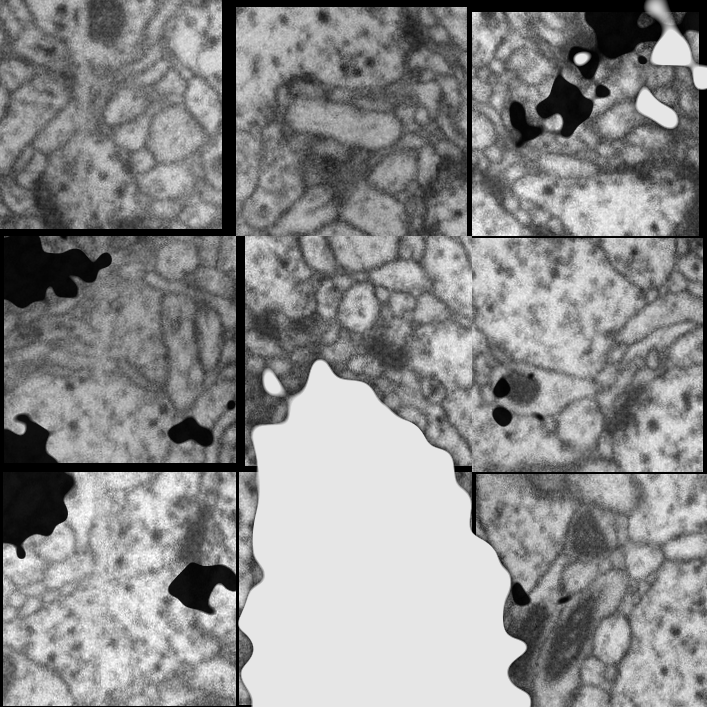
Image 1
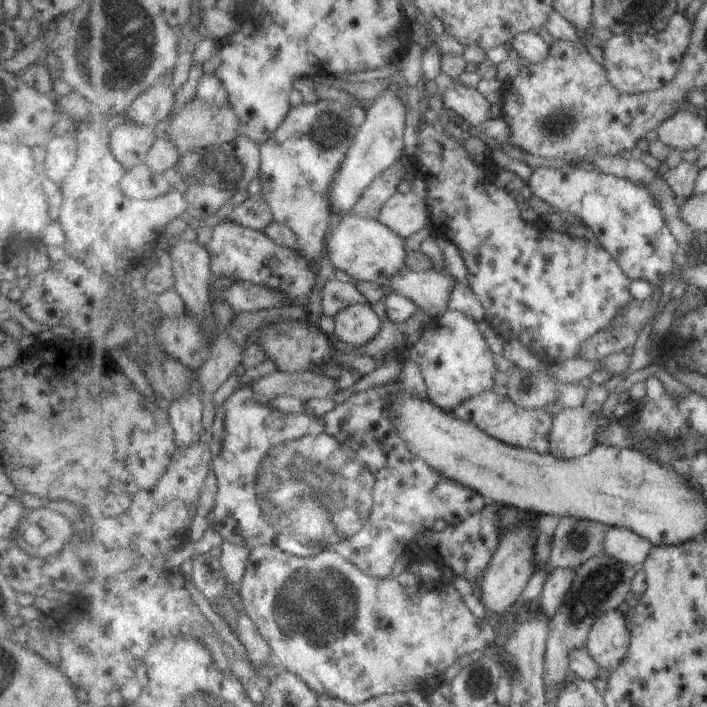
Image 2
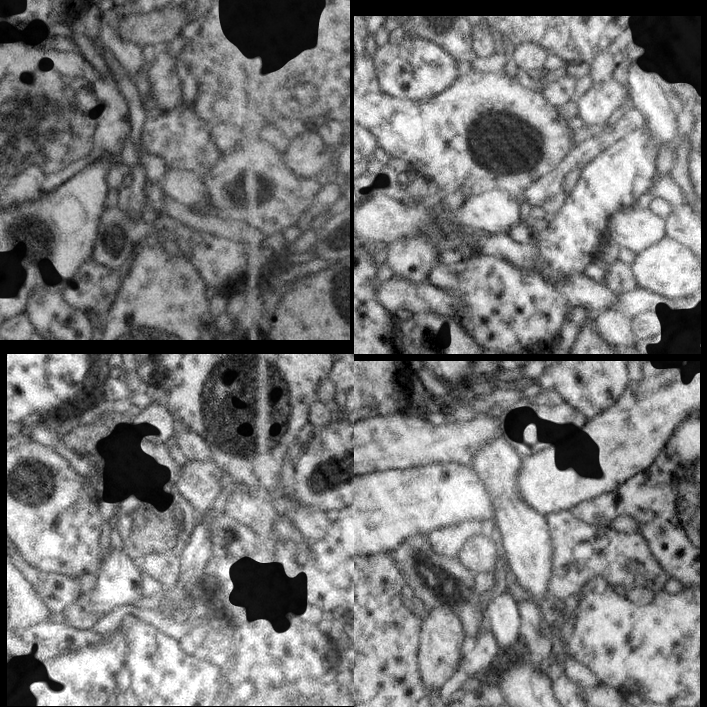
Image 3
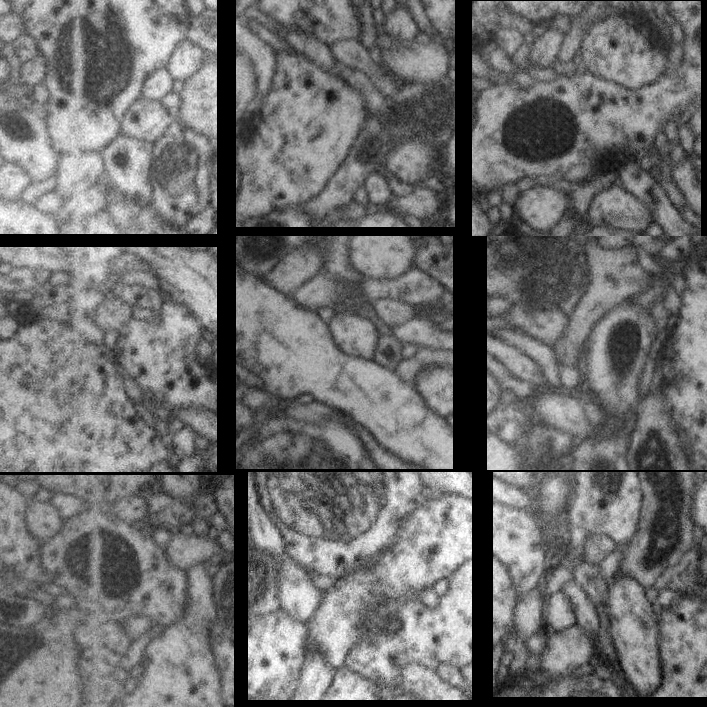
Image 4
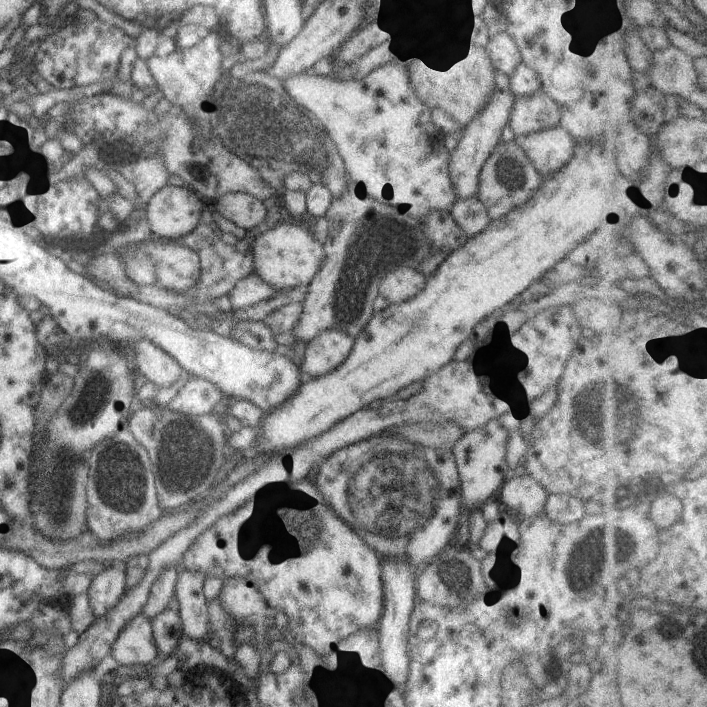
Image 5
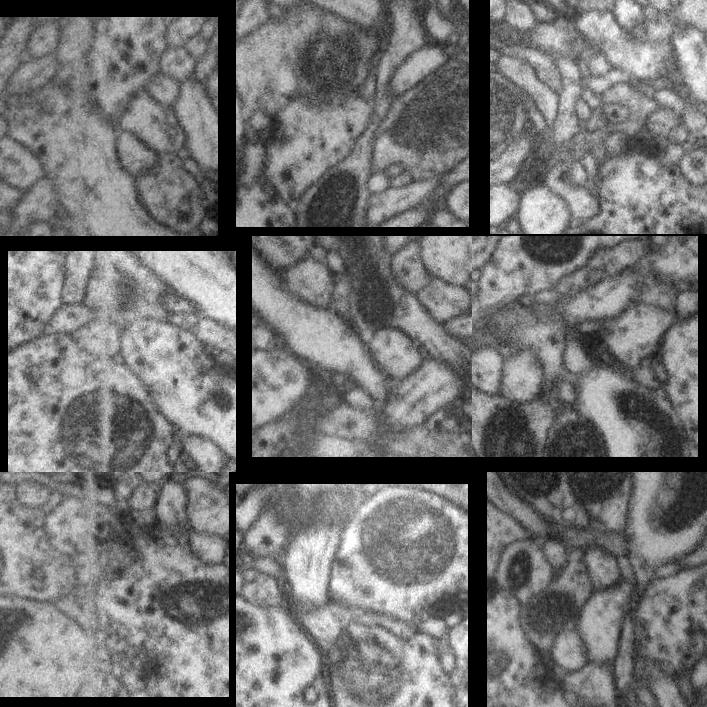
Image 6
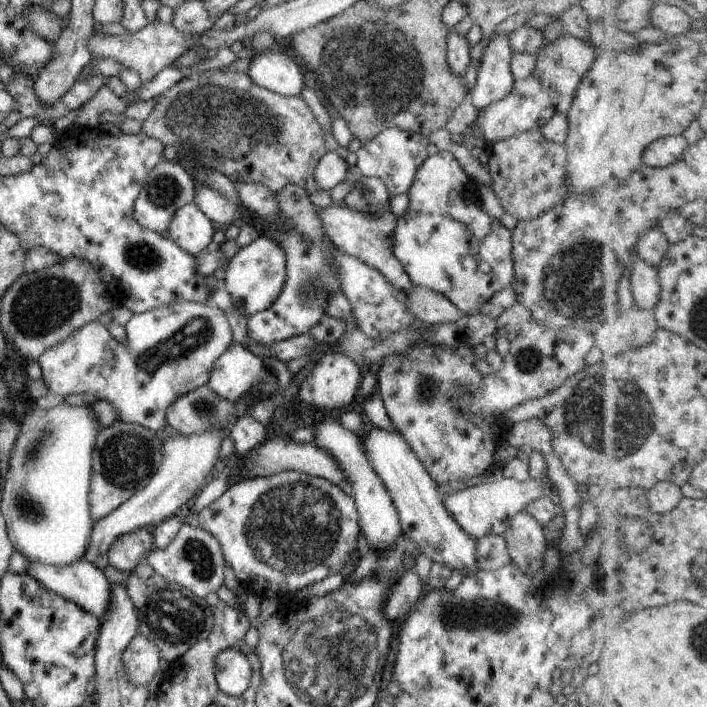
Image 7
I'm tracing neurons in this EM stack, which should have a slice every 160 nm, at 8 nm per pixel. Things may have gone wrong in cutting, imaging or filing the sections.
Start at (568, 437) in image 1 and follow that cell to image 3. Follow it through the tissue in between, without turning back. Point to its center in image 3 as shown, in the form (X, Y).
(526, 542)

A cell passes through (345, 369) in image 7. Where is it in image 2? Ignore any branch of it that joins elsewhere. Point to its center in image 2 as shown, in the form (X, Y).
(357, 324)

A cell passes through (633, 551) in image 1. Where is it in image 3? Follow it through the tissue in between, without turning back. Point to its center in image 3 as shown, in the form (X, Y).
(447, 540)

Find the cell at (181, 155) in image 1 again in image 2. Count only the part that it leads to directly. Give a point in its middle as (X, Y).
(199, 125)

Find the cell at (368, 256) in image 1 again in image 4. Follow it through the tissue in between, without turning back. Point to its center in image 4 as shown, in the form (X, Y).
(382, 249)

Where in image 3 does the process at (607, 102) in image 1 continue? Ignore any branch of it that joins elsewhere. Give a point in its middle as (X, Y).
(417, 70)

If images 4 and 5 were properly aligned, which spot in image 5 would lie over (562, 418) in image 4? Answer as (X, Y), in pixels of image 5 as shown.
(159, 420)

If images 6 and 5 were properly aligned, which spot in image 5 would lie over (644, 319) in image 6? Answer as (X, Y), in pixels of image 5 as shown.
(53, 334)

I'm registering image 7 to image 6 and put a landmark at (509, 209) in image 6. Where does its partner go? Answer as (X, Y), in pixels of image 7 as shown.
(215, 211)

